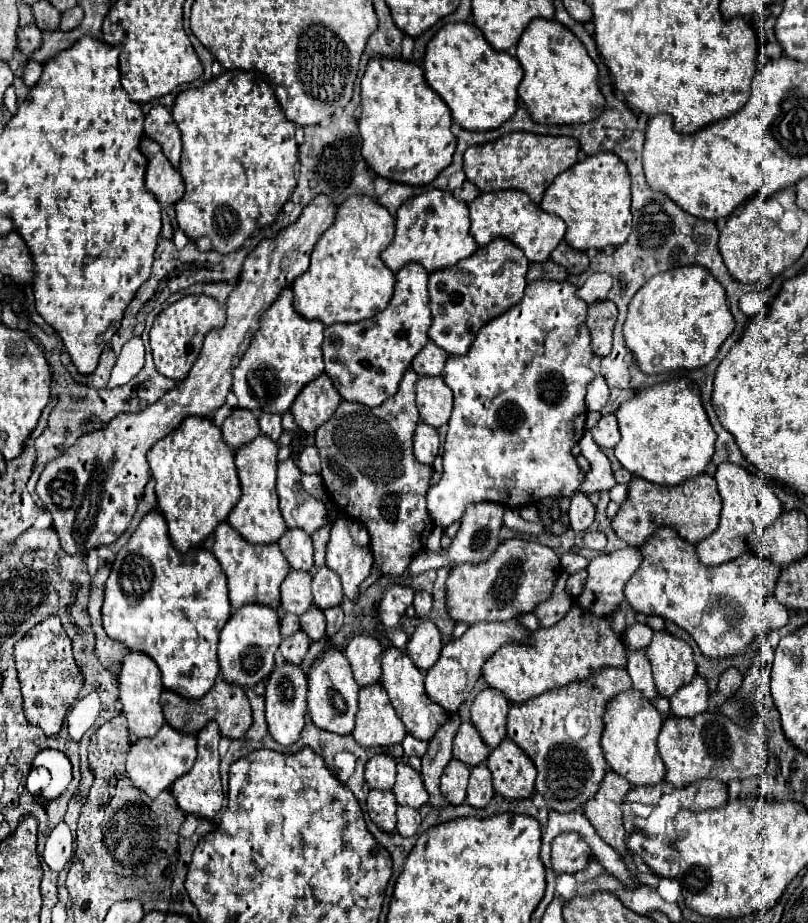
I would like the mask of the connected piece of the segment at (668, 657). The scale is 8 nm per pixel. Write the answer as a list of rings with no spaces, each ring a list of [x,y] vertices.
[[[655,631],[655,639],[647,647],[647,657],[653,667],[657,693],[661,693],[661,697],[671,697],[679,687],[697,675],[689,643],[667,631]]]

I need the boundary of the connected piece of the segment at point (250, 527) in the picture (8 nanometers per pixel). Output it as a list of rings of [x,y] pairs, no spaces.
[[[257,435],[251,443],[245,443],[235,453],[235,465],[241,481],[241,499],[229,513],[229,523],[249,541],[249,543],[277,543],[287,525],[283,523],[283,515],[279,511],[279,497],[275,491],[275,475],[277,475],[277,453],[279,443],[267,435]]]

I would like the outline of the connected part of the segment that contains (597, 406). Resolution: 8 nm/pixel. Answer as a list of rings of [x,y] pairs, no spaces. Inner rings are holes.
[[[597,373],[597,375],[591,379],[591,383],[587,385],[587,397],[585,397],[587,409],[589,409],[589,411],[601,411],[607,401],[609,401],[607,381],[603,379],[601,373]]]

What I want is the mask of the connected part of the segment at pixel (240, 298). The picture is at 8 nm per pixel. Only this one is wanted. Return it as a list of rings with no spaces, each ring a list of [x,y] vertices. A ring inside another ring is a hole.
[[[317,195],[303,209],[301,217],[295,223],[287,225],[275,237],[263,239],[247,255],[243,269],[241,269],[241,277],[239,277],[235,289],[229,293],[229,299],[225,303],[227,305],[227,323],[221,329],[213,329],[207,333],[207,337],[203,341],[203,349],[201,349],[195,365],[191,367],[189,375],[177,383],[175,389],[167,391],[161,399],[151,407],[147,407],[145,411],[121,413],[115,419],[111,419],[103,429],[97,429],[93,433],[85,433],[63,455],[59,455],[57,459],[53,459],[45,465],[41,479],[39,479],[39,485],[37,485],[37,495],[43,501],[43,507],[51,513],[53,527],[59,535],[61,547],[67,553],[71,553],[71,555],[83,553],[85,555],[91,547],[113,543],[129,527],[129,523],[137,511],[137,503],[143,495],[143,489],[151,477],[149,463],[147,463],[145,455],[153,447],[153,443],[157,443],[159,439],[169,435],[175,427],[179,427],[179,423],[185,417],[189,417],[189,415],[213,417],[213,413],[225,403],[225,397],[231,389],[231,367],[235,367],[235,359],[239,359],[243,349],[247,349],[247,339],[251,339],[251,335],[255,333],[255,327],[257,327],[261,313],[277,299],[277,295],[283,287],[291,287],[293,279],[307,271],[309,255],[311,255],[317,239],[327,231],[327,227],[331,227],[335,213],[337,213],[337,205],[331,201],[333,199],[327,195]]]

